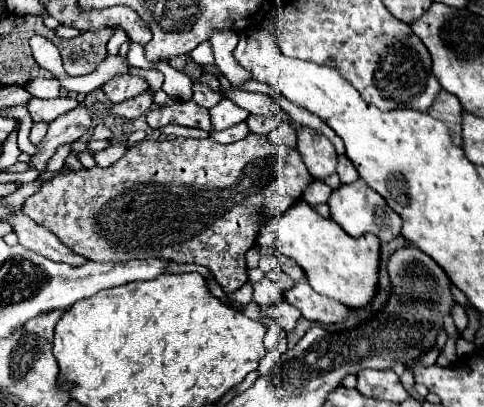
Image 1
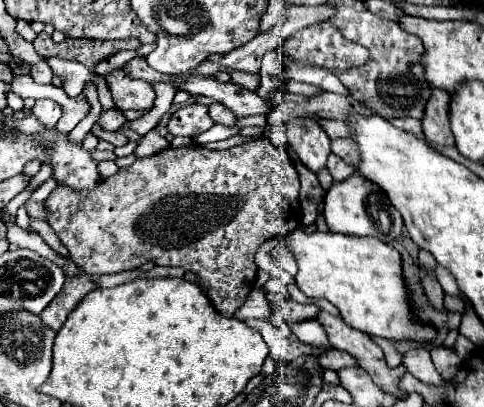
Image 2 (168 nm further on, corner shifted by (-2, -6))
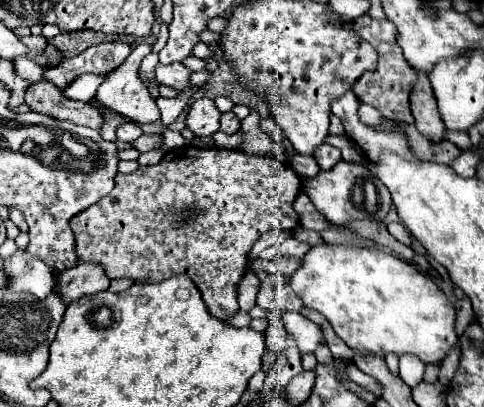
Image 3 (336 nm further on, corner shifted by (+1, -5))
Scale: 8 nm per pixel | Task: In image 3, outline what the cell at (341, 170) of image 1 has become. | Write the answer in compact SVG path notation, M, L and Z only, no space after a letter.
M322 143L320 147L316 147L314 159L320 165L320 169L326 171L326 169L332 169L342 159L342 155L340 155L338 147L332 147L330 143Z

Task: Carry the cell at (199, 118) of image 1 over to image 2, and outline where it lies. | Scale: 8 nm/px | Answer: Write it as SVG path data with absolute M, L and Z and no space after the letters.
M185 104L177 112L171 114L167 122L167 132L171 136L189 136L195 138L207 132L213 126L213 120L207 114L207 106L201 104Z

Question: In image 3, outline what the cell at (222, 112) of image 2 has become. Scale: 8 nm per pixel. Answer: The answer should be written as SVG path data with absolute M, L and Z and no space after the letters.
M232 111L222 113L222 119L220 119L220 131L226 133L226 135L238 133L238 131L240 131L240 119L238 119Z

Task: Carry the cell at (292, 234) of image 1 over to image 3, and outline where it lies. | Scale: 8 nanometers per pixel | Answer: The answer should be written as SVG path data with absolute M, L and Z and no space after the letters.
M316 245L306 253L302 267L290 277L290 287L306 307L320 311L332 323L336 335L358 355L378 355L384 359L388 353L398 357L410 353L418 355L426 365L440 365L458 341L454 329L456 309L442 289L410 263L380 249L370 251L342 245Z

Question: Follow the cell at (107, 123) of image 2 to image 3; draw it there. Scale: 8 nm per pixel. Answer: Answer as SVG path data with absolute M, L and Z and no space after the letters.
M48 81L30 85L26 91L24 103L36 113L44 113L44 115L60 119L60 121L72 121L76 125L100 129L100 125L104 123L102 113L98 113L90 103L72 101L72 99L64 97L62 91Z

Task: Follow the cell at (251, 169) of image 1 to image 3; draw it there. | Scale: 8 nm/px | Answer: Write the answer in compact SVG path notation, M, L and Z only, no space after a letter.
M184 145L180 149L172 149L164 155L164 159L158 163L158 165L150 165L150 167L138 167L138 171L130 173L130 175L124 175L124 173L118 173L116 175L116 185L112 189L112 193L104 199L100 199L96 205L88 207L86 211L82 211L80 215L76 215L70 225L72 225L72 231L76 235L76 253L78 253L78 259L80 261L94 261L94 263L100 263L104 269L106 269L106 275L110 279L118 279L118 277L128 277L132 281L142 281L142 283L160 283L172 275L188 275L196 287L200 289L202 293L202 299L204 303L208 305L210 313L216 317L216 319L228 319L232 317L236 311L238 311L238 301L236 301L236 289L238 289L238 283L240 279L244 277L246 273L246 263L248 263L248 253L252 249L252 245L258 241L260 235L272 231L272 229L294 229L298 227L298 219L296 219L296 211L294 211L294 201L296 201L296 195L302 191L302 181L300 177L296 175L296 171L290 167L290 165L284 165L280 163L278 159L274 157L250 157L238 149L198 149L198 147L192 147L192 145Z

